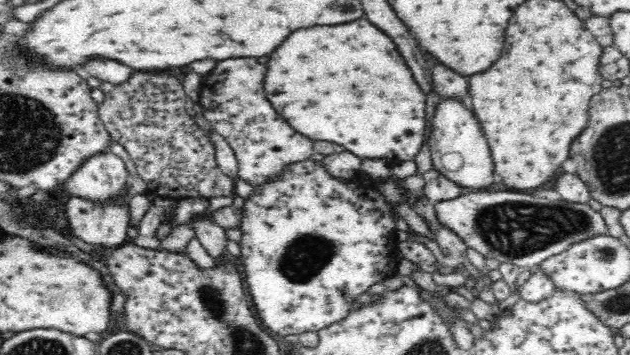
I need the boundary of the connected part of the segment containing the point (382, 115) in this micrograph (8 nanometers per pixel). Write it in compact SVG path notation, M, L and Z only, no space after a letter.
M367 20L293 32L293 36L273 52L264 87L273 107L291 127L313 140L333 140L345 150L355 152L359 158L413 160L425 142L425 94L413 80L413 74L401 58L395 42Z

